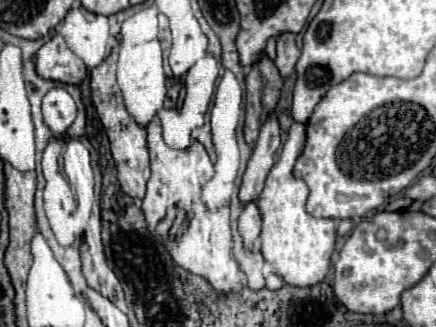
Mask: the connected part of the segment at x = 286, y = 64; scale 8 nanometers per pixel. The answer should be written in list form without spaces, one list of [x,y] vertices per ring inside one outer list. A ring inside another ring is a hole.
[[[284,33],[278,37],[278,57],[274,61],[274,65],[278,67],[280,75],[286,79],[294,73],[294,67],[296,67],[296,61],[300,57],[300,51],[294,43],[294,35],[292,33]]]

